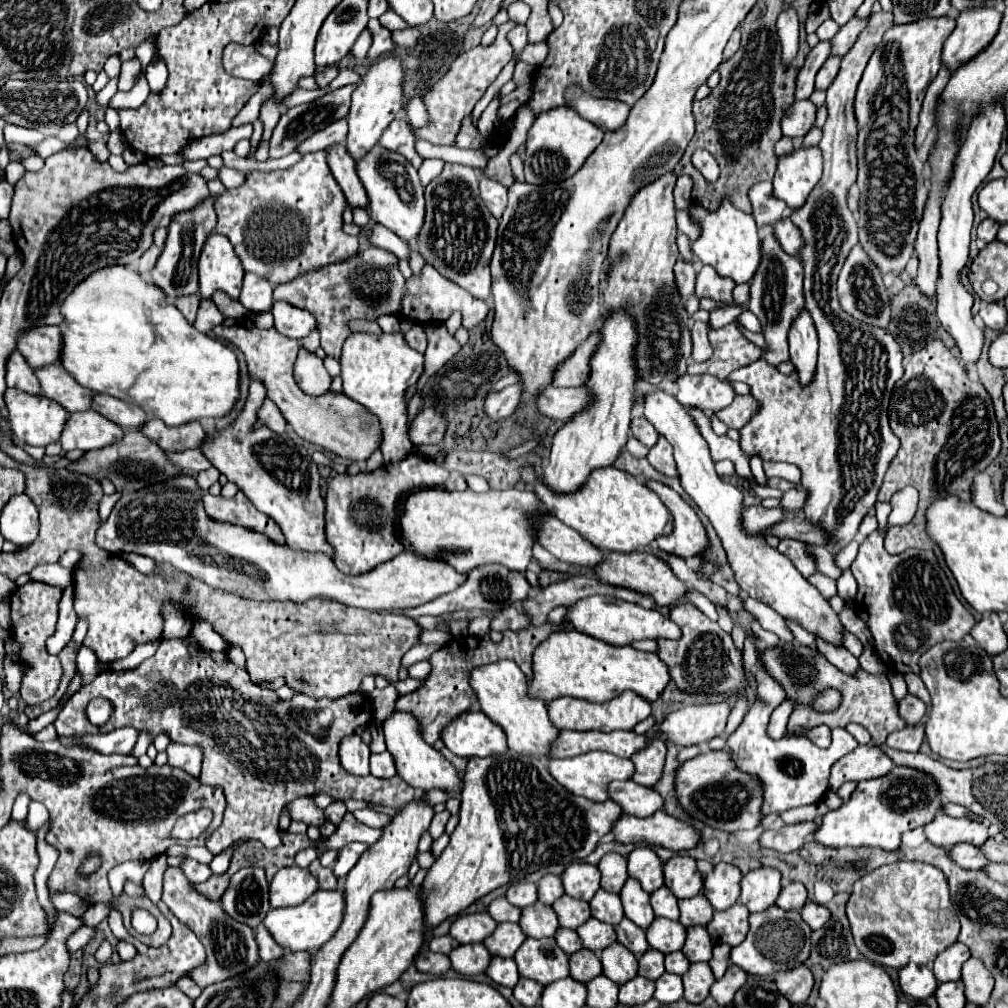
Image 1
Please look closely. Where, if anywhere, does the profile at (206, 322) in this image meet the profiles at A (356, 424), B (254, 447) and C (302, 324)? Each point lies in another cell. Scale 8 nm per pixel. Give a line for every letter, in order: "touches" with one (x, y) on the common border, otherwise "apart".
A: touches (218, 325)
B: apart
C: apart

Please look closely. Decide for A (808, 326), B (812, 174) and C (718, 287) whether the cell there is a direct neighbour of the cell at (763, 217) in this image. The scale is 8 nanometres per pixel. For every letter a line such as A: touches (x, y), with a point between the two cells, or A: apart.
A: apart
B: touches (777, 197)
C: apart

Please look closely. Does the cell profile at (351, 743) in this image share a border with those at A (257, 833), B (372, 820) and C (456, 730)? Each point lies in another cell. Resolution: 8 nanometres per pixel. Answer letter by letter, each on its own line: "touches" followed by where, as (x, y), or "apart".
A: touches (341, 764)
B: apart
C: apart

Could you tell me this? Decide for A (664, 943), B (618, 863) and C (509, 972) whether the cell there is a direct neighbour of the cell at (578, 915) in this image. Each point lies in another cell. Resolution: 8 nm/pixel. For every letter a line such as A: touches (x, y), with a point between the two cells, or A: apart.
A: apart
B: apart
C: apart

